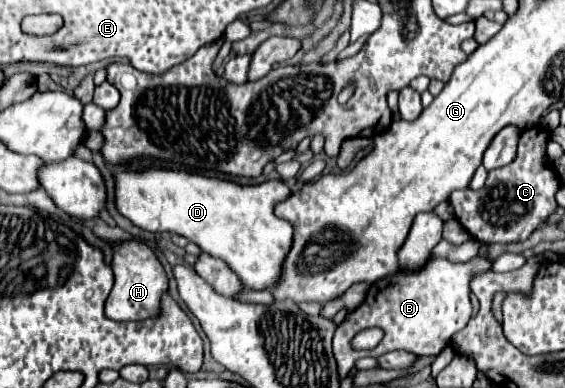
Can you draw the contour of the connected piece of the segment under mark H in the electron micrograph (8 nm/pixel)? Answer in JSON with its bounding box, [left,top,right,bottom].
[105,241,169,321]

